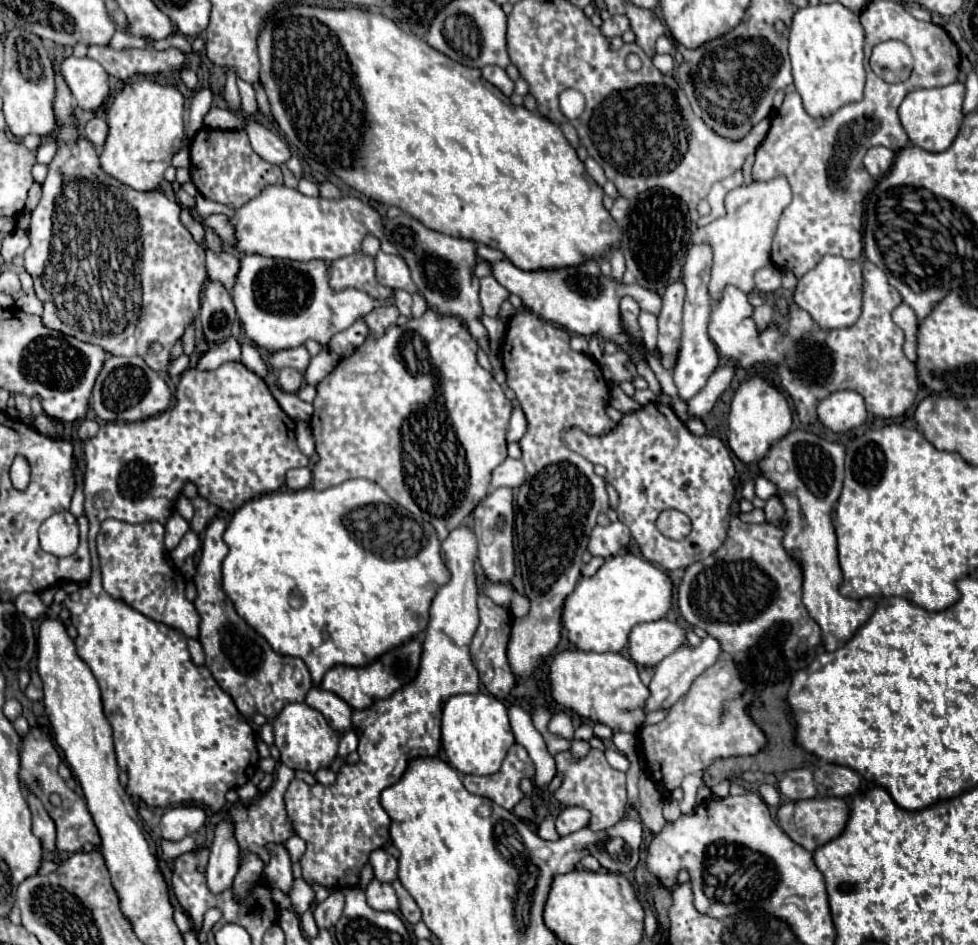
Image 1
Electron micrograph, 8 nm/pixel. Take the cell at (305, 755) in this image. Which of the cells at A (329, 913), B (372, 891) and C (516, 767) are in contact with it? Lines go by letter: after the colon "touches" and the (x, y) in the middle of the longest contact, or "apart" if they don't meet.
A: apart
B: apart
C: apart

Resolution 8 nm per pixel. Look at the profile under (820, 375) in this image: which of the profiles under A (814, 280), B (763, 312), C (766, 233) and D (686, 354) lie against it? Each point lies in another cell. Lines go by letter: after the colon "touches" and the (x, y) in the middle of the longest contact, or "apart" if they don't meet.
A: touches (842, 327)
B: touches (756, 323)
C: touches (735, 287)
D: touches (709, 334)

